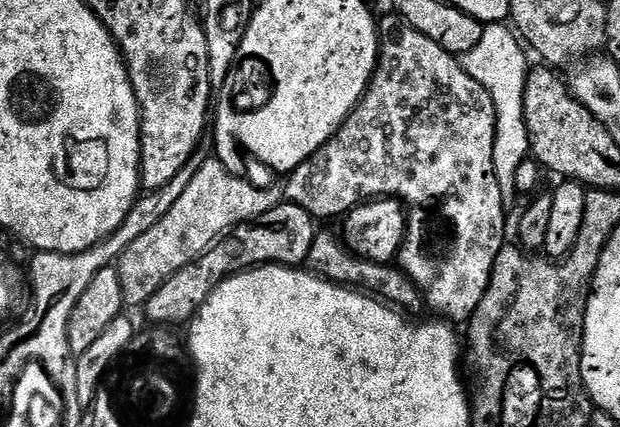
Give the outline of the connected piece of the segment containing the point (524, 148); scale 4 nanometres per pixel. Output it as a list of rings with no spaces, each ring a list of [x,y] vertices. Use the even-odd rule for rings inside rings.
[[[486,25],[483,36],[471,52],[460,55],[459,61],[462,68],[491,96],[495,104],[495,116],[497,117],[497,131],[495,132],[495,176],[499,180],[499,192],[503,196],[503,204],[506,211],[513,212],[518,209],[519,195],[515,184],[515,172],[519,172],[519,164],[523,164],[530,157],[529,133],[523,114],[523,100],[525,85],[529,79],[531,63],[525,59],[526,47],[522,39],[508,25]],[[517,206],[517,207],[516,207]]]

